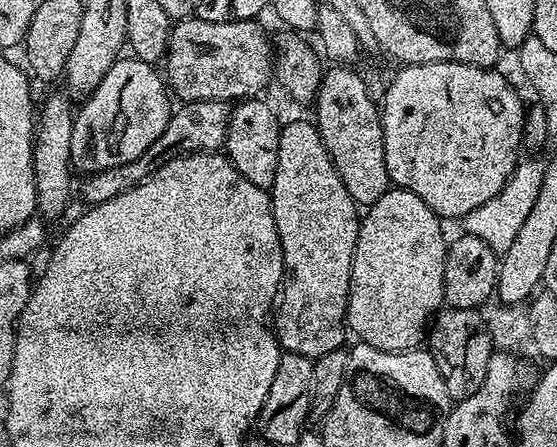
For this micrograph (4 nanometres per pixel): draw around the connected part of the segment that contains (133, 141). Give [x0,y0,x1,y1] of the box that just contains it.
[71,56,170,171]

